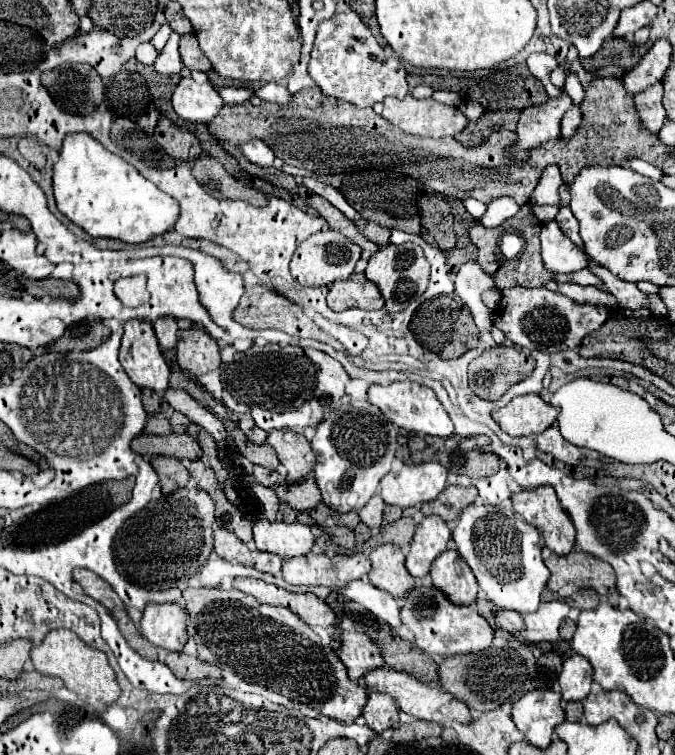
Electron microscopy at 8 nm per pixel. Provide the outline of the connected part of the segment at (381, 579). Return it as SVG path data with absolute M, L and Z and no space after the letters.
M383 544L373 548L369 556L373 568L369 572L369 580L393 594L393 596L405 596L413 588L413 576L409 576L407 568L403 566L403 552L399 546Z

